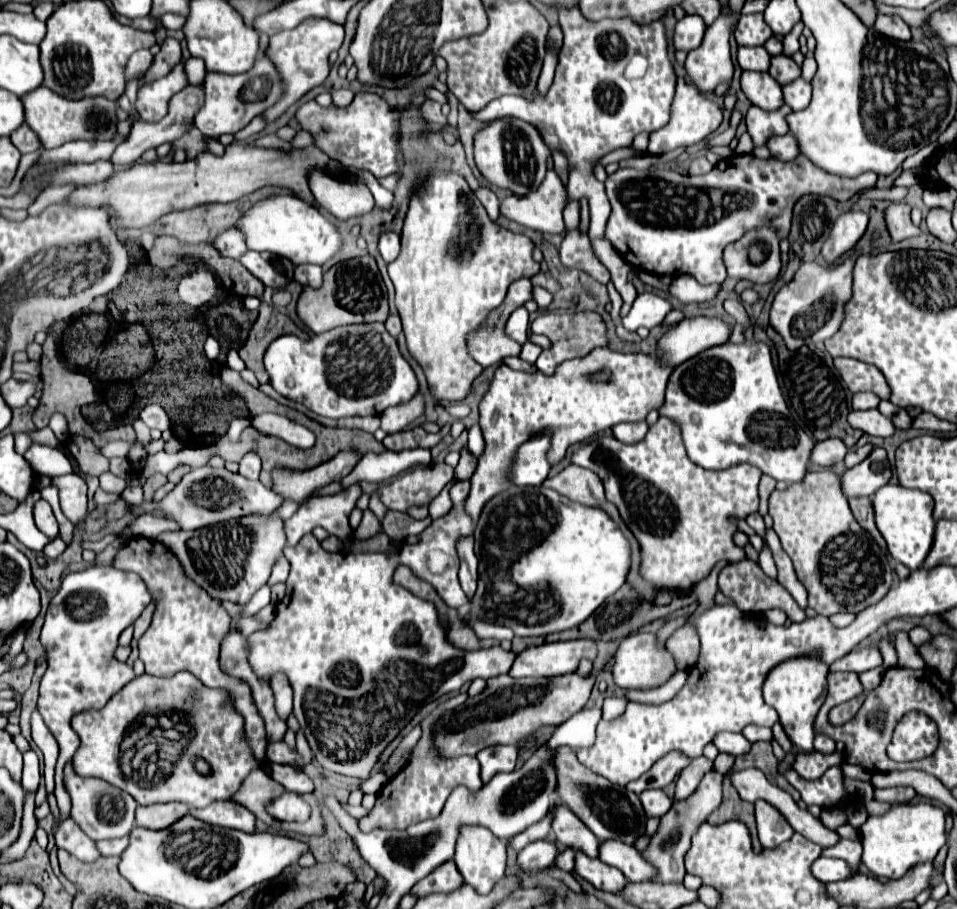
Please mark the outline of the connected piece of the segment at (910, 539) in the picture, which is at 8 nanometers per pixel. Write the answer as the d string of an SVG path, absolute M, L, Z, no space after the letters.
M890 483L880 487L872 495L872 507L874 507L874 519L876 527L882 533L882 537L888 543L890 555L904 563L910 571L920 569L922 561L926 559L930 547L932 547L932 537L934 537L934 519L932 519L932 507L934 501L928 493L918 491L918 489L904 489L898 483Z

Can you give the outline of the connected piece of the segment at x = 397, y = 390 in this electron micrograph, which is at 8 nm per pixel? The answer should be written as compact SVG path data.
M366 323L366 325L342 325L330 329L328 333L314 335L314 339L302 341L296 335L280 335L264 353L264 367L270 375L270 385L284 397L298 401L312 409L318 415L340 419L352 415L380 415L392 405L410 401L418 391L418 381L400 355L396 339L386 331L384 323Z

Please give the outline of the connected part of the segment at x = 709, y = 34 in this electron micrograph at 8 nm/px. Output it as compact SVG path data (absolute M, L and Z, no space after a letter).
M738 15L718 17L704 35L698 49L688 53L686 73L702 93L712 93L720 83L730 83L734 65L730 59L730 31L734 29Z

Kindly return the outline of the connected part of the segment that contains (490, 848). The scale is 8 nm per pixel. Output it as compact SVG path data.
M464 827L456 841L456 867L478 893L490 893L504 877L506 843L484 827Z

